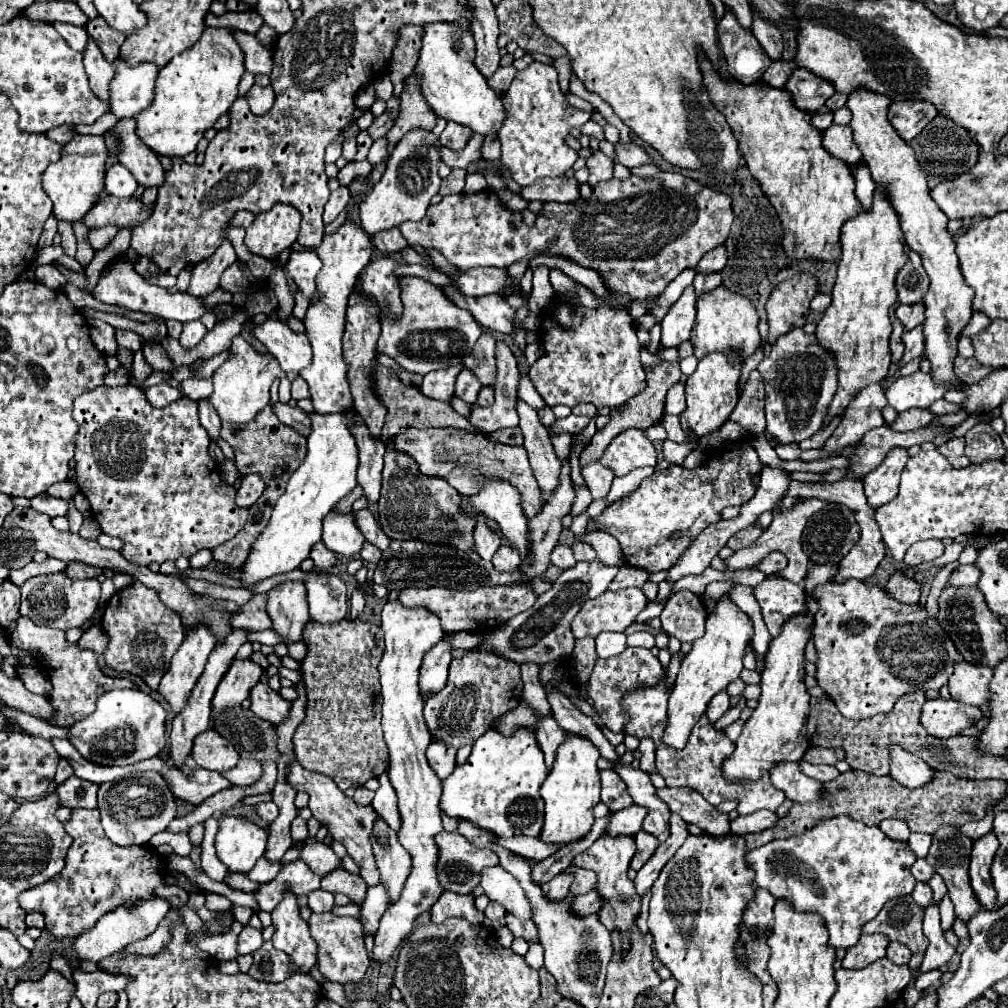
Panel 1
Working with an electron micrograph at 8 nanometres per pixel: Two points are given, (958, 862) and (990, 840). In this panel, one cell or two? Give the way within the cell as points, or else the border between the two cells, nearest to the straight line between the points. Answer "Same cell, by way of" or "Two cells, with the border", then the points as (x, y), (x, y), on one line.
Two cells, with the border (974, 841), (970, 858), (970, 884), (982, 910)

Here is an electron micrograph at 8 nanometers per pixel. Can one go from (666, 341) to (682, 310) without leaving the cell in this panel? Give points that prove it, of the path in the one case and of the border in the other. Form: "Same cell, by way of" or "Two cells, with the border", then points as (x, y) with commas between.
Same cell, by way of (672, 316)

